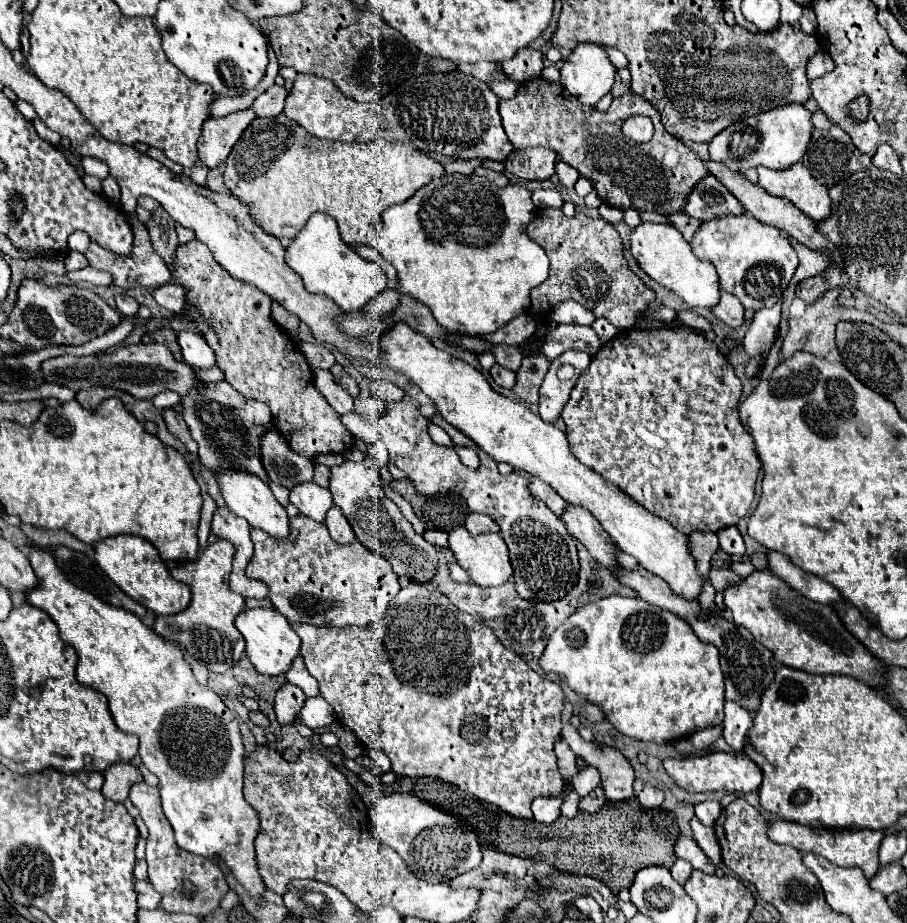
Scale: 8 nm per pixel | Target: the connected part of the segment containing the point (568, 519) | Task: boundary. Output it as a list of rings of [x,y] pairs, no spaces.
[[[569,504],[563,514],[563,522],[567,524],[571,536],[575,536],[601,566],[607,566],[611,574],[615,574],[619,548],[607,540],[607,532],[603,532],[603,526],[593,518],[593,514],[581,506]]]

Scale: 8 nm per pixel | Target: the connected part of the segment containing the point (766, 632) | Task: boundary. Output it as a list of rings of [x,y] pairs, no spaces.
[[[755,570],[751,576],[741,578],[741,582],[727,586],[723,594],[733,622],[745,626],[781,664],[809,674],[845,674],[879,686],[885,664],[871,656],[865,646],[845,630],[831,606],[807,600],[767,570]]]

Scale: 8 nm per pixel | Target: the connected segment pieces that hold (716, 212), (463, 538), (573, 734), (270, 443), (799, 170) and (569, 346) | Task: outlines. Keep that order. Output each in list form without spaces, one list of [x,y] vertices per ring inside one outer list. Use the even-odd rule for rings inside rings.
[[[711,174],[695,186],[683,210],[689,216],[705,222],[723,216],[741,216],[745,212],[739,200]]]
[[[453,528],[449,532],[449,548],[455,552],[459,566],[479,586],[501,586],[501,584],[509,582],[513,576],[507,544],[503,542],[503,538],[499,534],[481,534],[481,536],[473,538],[465,528]]]
[[[565,698],[563,712],[561,712],[561,720],[563,720],[561,736],[563,736],[563,740],[589,766],[599,768],[599,772],[601,772],[601,786],[605,790],[605,796],[611,802],[621,802],[621,800],[633,798],[635,774],[633,774],[633,768],[627,762],[627,758],[619,750],[615,750],[611,746],[605,746],[603,750],[599,750],[595,746],[595,742],[583,742],[579,732],[571,726],[570,719],[574,715],[573,712],[574,709],[571,706],[571,702]]]
[[[277,430],[263,436],[263,466],[269,480],[285,488],[313,482],[313,462],[295,454]]]
[[[797,162],[787,170],[771,170],[757,168],[759,186],[763,186],[773,196],[781,196],[791,200],[801,212],[805,212],[815,222],[825,220],[831,212],[831,198],[827,194],[827,186],[819,184],[807,168]]]
[[[559,324],[545,336],[541,350],[545,358],[551,362],[557,356],[561,356],[565,350],[581,350],[593,356],[599,348],[601,348],[601,340],[591,326]]]

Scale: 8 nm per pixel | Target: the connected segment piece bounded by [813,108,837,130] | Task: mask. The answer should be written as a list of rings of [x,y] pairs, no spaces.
[[[819,108],[813,112],[813,124],[815,124],[815,128],[825,128],[825,130],[831,130],[833,126],[837,126],[837,124],[833,124],[831,118],[829,118],[823,110],[819,110]]]

